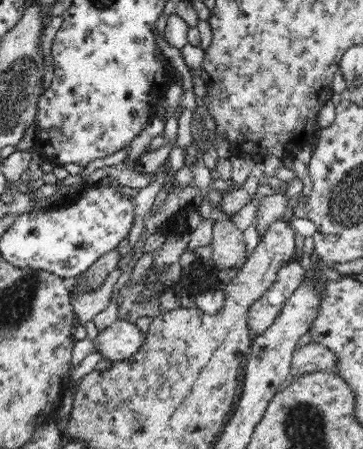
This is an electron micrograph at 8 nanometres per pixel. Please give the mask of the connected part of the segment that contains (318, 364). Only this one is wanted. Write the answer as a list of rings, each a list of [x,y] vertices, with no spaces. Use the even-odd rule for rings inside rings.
[[[308,343],[294,351],[290,373],[293,376],[308,373],[331,370],[334,364],[338,364],[338,357],[334,351],[320,343]]]

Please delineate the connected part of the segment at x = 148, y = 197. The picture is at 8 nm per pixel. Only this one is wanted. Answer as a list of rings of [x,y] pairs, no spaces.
[[[169,157],[160,165],[153,176],[151,177],[152,183],[150,183],[146,189],[141,189],[138,195],[135,197],[134,202],[136,208],[134,208],[134,224],[132,224],[132,230],[128,234],[128,241],[130,248],[134,248],[138,241],[141,232],[144,230],[144,217],[149,215],[151,206],[159,193],[166,183],[166,170],[170,168]]]

